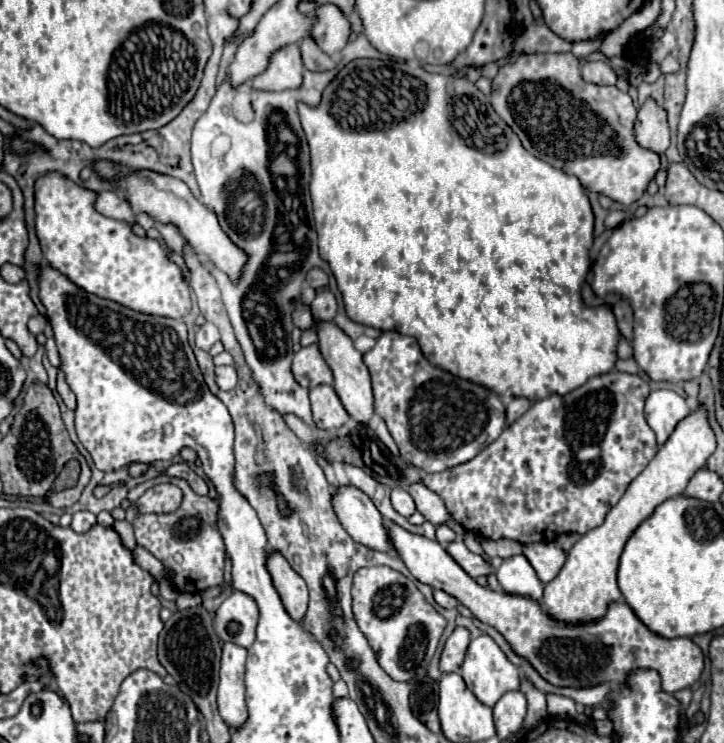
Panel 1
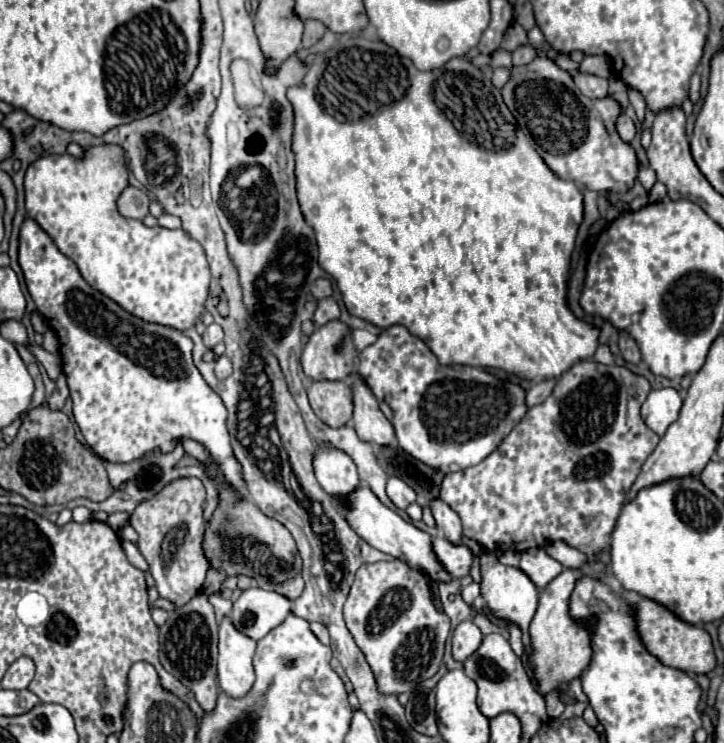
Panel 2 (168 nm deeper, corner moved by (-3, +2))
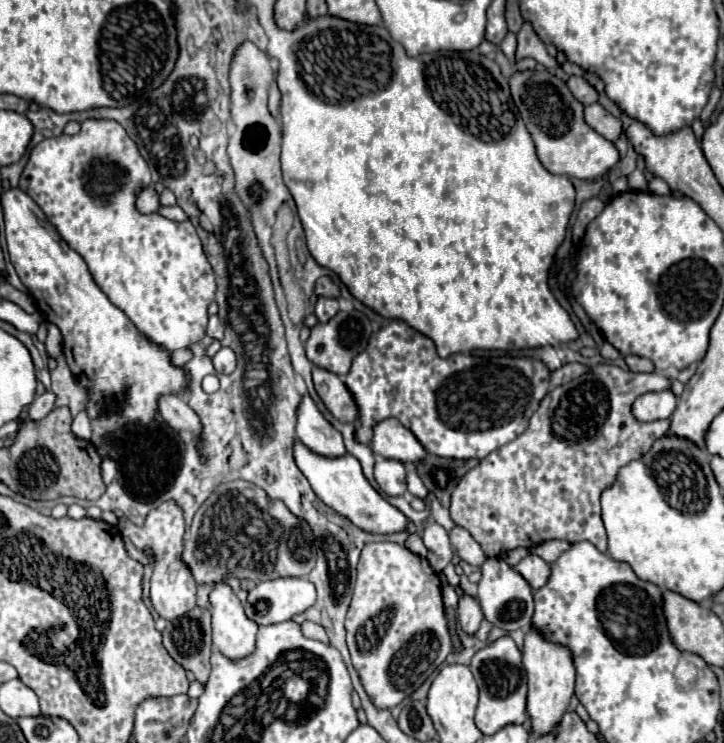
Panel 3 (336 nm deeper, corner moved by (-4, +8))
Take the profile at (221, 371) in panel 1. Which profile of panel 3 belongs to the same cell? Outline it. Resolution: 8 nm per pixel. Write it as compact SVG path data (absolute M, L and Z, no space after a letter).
M221 348L215 356L213 356L213 366L217 372L221 374L231 374L237 366L237 358L235 352L231 348Z

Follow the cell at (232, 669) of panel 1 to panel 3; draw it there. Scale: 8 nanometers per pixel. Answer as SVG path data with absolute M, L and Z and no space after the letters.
M225 580L213 584L209 602L213 648L233 660L251 654L255 650L257 624L247 618L243 604Z

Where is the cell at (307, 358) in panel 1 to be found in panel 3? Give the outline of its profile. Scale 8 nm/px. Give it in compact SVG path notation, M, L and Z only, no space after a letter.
M339 310L339 314L335 314L335 318L331 318L329 322L317 324L315 328L311 328L311 336L305 344L305 352L307 352L307 358L315 366L335 372L337 376L343 378L349 372L353 358L367 346L369 336L371 336L371 320L363 312L357 312L357 310L341 312Z

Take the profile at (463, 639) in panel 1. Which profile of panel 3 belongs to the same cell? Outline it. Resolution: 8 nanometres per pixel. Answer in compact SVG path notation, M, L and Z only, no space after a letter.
M463 594L463 596L459 598L457 618L459 618L461 628L463 628L467 634L475 634L477 628L479 628L479 624L481 624L481 620L483 620L483 612L481 612L481 606L479 606L477 598Z

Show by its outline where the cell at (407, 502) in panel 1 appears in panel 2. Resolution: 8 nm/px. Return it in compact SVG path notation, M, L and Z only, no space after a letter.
M394 476L394 478L388 478L386 492L388 492L388 498L390 498L400 510L406 510L412 502L416 502L416 492L414 492L404 480L398 480L396 476Z

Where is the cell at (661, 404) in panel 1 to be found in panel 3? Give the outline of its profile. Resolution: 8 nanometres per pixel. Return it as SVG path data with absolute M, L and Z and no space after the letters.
M663 390L663 392L647 392L641 394L635 402L633 402L633 416L639 422L653 422L653 420L665 420L675 412L677 406L677 398L673 396L671 390Z

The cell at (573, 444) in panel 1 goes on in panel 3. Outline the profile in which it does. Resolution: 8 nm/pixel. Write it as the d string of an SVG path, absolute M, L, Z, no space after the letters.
M599 364L599 366L591 368L589 374L581 376L579 380L573 380L571 384L565 384L565 386L557 386L557 388L553 390L553 394L547 394L547 396L545 396L545 400L541 402L539 410L531 416L529 426L527 426L527 430L525 430L521 436L517 436L513 442L501 446L499 450L491 452L477 468L469 470L469 472L461 478L461 482L457 484L457 488L455 488L453 494L451 494L451 506L449 506L451 520L453 520L457 526L465 528L465 530L481 544L485 556L489 556L489 558L503 558L503 556L505 556L507 552L511 552L513 548L519 548L519 546L523 546L523 548L533 548L533 546L537 546L537 544L541 544L541 542L545 542L545 540L553 540L553 538L565 540L565 542L589 540L589 542L593 542L601 552L605 552L605 550L607 550L607 534L605 534L605 526L603 526L603 520L601 520L601 506L599 506L599 496L601 496L601 492L603 492L609 484L615 482L617 472L619 472L621 466L625 466L625 464L631 462L631 460L641 458L647 450L651 450L653 442L659 440L661 436L665 436L667 430L669 430L669 424L671 424L671 420L639 422L639 420L633 418L631 406L633 406L635 398L641 396L641 394L645 394L645 392L651 392L651 390L669 390L669 388L671 388L671 380L669 380L669 376L667 376L665 372L661 372L661 374L657 374L657 372L653 372L653 374L635 374L635 372L621 370L621 368L611 366L611 364Z

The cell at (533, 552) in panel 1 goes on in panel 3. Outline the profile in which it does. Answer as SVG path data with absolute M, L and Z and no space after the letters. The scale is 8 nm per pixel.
M537 554L525 556L519 564L513 566L513 570L519 572L519 574L529 582L529 586L533 588L533 592L539 590L539 588L547 582L547 578L549 578L549 574L551 574L549 564L547 564L543 558L539 558Z

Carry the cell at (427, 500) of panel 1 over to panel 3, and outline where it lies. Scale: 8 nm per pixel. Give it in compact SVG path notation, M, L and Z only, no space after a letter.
M455 526L455 528L449 532L449 538L451 538L453 550L455 550L455 552L459 554L459 558L465 560L467 564L471 564L471 566L481 566L481 564L485 562L487 556L483 554L481 546L473 540L473 536L471 536L467 530Z

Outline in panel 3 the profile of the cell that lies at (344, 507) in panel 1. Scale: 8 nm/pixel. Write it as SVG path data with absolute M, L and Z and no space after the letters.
M305 394L299 402L295 434L307 448L321 456L335 458L347 454L343 446L343 436L325 420L309 394Z

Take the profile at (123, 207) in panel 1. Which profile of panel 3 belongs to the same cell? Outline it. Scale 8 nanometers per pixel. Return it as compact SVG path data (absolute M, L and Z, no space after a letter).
M153 186L141 190L141 194L137 196L137 210L141 214L153 214L153 212L159 210L159 206L161 206L159 204L159 194L155 192Z

